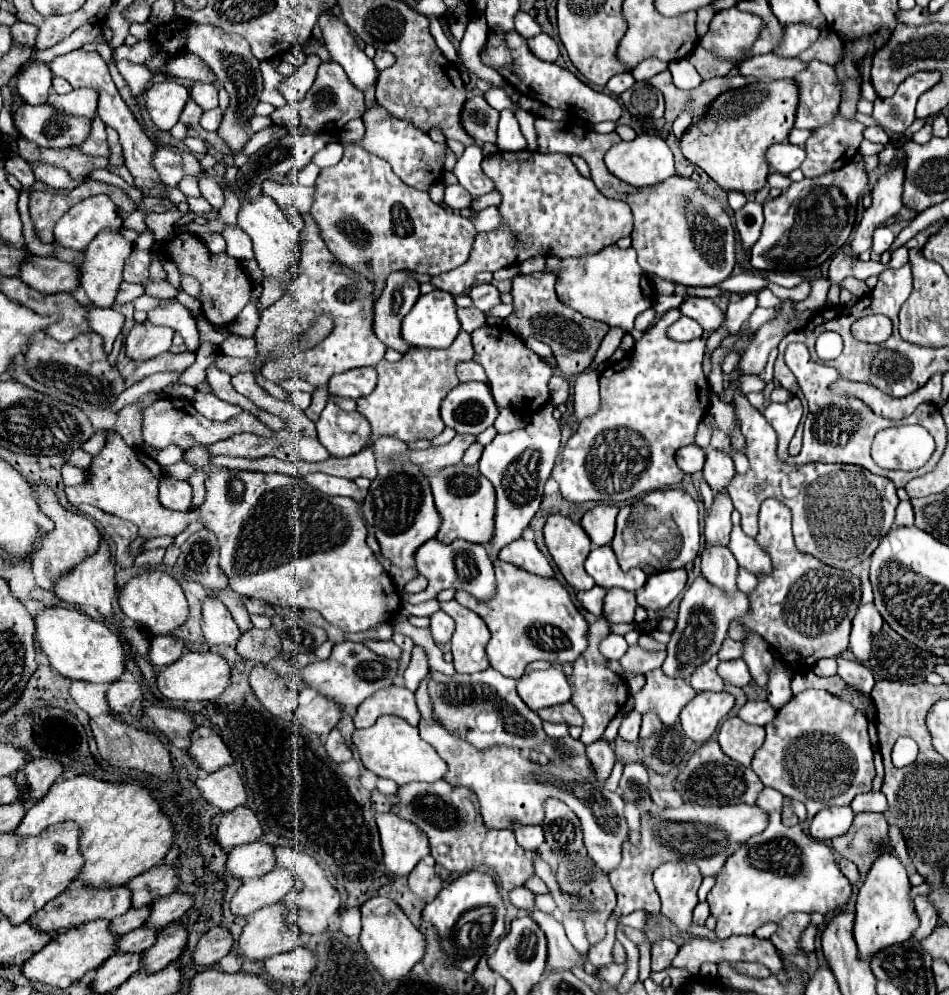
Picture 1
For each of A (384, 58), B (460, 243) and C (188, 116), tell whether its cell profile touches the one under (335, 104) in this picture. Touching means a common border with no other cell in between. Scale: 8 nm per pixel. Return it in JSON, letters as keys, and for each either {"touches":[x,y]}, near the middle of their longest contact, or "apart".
{"A":"apart","B":{"touches":[347,123]},"C":"apart"}

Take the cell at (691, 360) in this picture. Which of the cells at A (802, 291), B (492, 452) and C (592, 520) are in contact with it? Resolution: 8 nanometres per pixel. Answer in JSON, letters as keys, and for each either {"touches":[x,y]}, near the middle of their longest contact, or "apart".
{"A":"apart","B":{"touches":[556,461]},"C":{"touches":[608,504]}}

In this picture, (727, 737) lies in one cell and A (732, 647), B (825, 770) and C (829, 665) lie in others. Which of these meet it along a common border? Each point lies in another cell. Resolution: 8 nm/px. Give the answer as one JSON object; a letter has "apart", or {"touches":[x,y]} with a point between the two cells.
{"A":"apart","B":{"touches":[759,747]},"C":"apart"}

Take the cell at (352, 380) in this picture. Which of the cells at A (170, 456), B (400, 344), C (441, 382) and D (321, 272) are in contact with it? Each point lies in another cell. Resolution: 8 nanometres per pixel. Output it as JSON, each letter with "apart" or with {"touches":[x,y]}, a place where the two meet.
{"A":"apart","B":"apart","C":{"touches":[374,387]},"D":{"touches":[350,368]}}

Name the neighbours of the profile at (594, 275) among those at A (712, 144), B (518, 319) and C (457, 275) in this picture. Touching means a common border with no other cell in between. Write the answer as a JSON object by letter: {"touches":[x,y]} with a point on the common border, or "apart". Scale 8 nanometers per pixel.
{"A":"apart","B":{"touches":[575,309]},"C":{"touches":[592,253]}}

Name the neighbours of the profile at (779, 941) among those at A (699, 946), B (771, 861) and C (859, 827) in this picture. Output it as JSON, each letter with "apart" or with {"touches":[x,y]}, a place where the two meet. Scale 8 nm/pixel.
{"A":{"touches":[775,947]},"B":{"touches":[793,912]},"C":"apart"}

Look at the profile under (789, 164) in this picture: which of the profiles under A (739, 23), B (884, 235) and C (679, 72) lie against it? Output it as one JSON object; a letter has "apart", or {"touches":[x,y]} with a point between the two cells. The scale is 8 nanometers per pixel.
{"A":"apart","B":"apart","C":"apart"}

